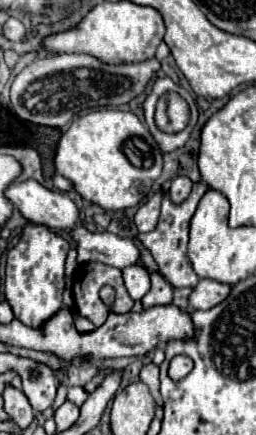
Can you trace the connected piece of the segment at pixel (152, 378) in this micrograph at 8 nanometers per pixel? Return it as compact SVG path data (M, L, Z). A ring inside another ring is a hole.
M145 364L141 368L141 374L139 374L141 382L145 382L149 388L151 388L151 394L157 402L157 406L163 406L163 400L161 400L161 394L159 394L159 366L155 364Z

